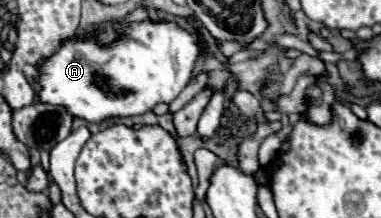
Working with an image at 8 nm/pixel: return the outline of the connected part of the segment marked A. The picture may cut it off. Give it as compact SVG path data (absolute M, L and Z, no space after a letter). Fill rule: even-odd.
M174 22L130 24L122 26L122 32L124 36L112 48L98 48L94 42L80 40L80 36L74 36L72 40L68 40L68 44L62 44L60 52L56 52L56 56L48 58L38 68L38 82L42 90L36 94L36 98L40 102L60 104L68 112L72 112L72 116L84 118L88 122L102 122L112 116L138 116L152 110L158 102L170 104L190 82L194 62L200 54L194 36Z

